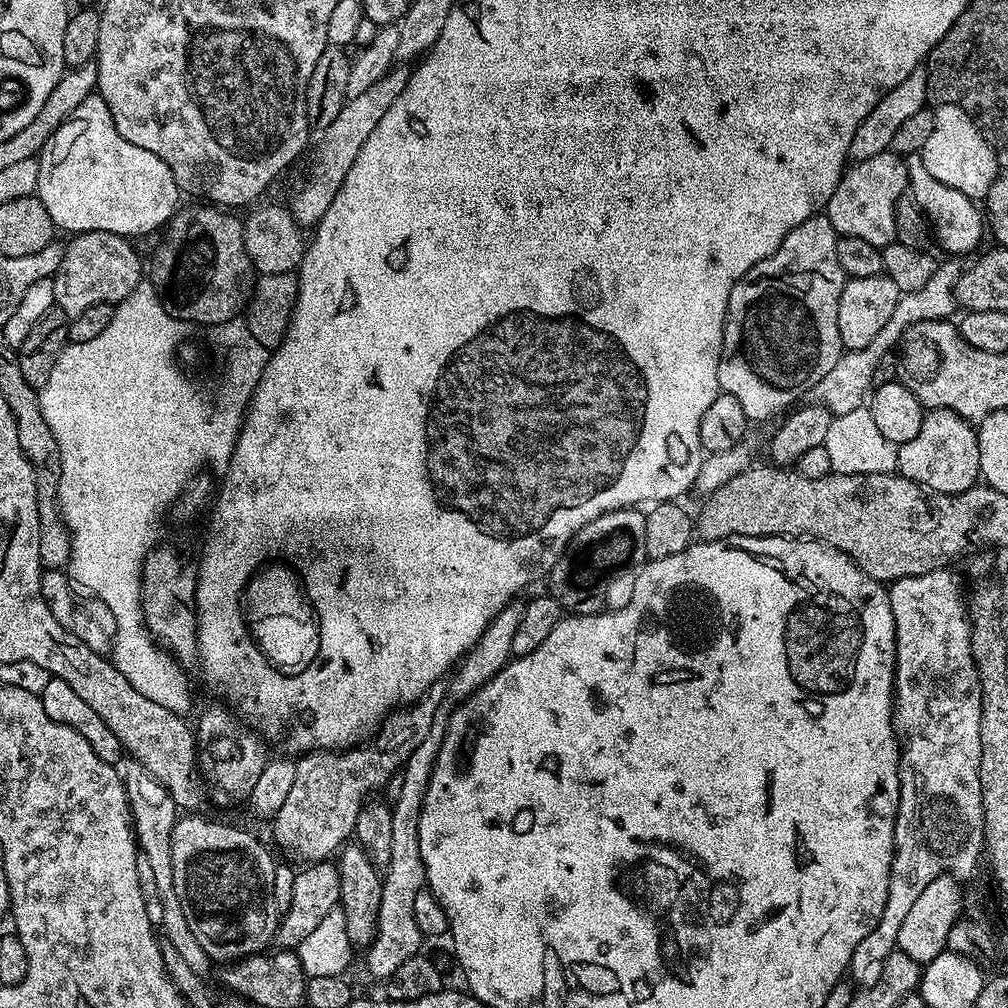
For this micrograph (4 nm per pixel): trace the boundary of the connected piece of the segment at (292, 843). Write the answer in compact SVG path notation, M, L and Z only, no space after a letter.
M443 683L434 684L427 694L419 700L389 712L382 723L375 729L376 737L369 742L365 748L353 746L347 750L321 750L301 755L295 761L296 773L294 774L294 786L290 786L290 795L286 802L282 802L282 810L271 821L272 832L276 835L276 844L284 852L293 856L291 859L304 860L303 862L324 862L328 856L337 851L355 833L356 823L360 807L369 799L370 794L375 790L383 789L391 776L397 775L403 769L405 762L410 758L418 746L430 734L434 726L434 714L445 703L446 688Z

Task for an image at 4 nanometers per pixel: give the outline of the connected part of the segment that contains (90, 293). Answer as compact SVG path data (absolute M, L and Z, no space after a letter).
M82 232L69 240L72 241L67 241L64 257L52 280L55 307L61 308L69 318L90 310L90 306L115 306L142 283L140 256L125 237L109 232Z

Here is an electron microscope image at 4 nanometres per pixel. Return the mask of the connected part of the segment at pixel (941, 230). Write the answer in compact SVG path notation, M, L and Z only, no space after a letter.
M919 154L907 157L908 186L910 198L924 212L928 219L931 235L940 243L940 248L952 258L964 258L967 252L972 252L980 244L980 239L986 236L986 216L981 205L972 200L960 190L946 186L946 182L938 182L938 178L930 175L930 170L922 162Z

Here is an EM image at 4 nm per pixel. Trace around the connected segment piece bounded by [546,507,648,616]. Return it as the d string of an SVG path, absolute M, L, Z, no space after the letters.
M639 507L619 508L594 518L571 542L568 543L558 562L546 577L551 595L555 596L561 609L573 616L595 616L605 611L604 579L608 572L628 564L632 559L644 562L646 554L646 515Z

